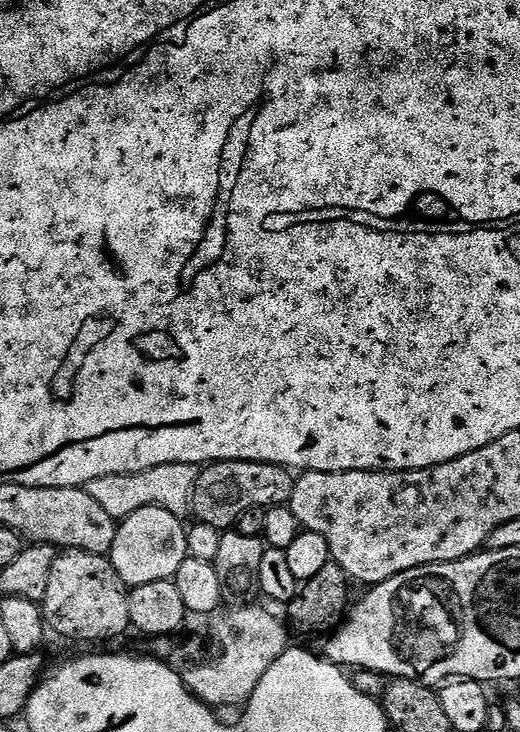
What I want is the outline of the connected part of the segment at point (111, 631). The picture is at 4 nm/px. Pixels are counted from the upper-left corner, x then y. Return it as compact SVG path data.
M64 550L50 569L50 582L42 602L44 623L72 640L108 640L130 628L129 589L118 578L111 559L89 552Z

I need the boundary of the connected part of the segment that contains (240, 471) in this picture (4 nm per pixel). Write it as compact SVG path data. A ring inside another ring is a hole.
M249 460L213 461L197 475L190 510L199 523L214 526L221 532L229 531L246 512L289 505L295 481L295 475L278 464L254 463Z

